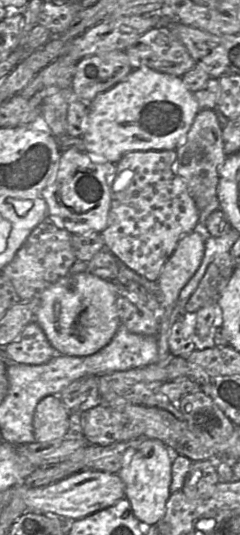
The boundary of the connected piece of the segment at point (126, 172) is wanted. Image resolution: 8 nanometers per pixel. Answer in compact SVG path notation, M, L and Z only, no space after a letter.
M175 150L132 151L115 165L108 224L100 234L109 252L135 273L156 282L181 237L194 230L200 211L177 173Z

